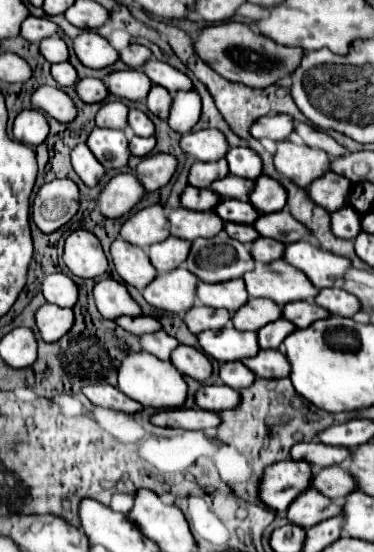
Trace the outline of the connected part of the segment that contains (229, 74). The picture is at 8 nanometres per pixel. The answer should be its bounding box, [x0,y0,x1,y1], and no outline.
[192,21,302,87]

